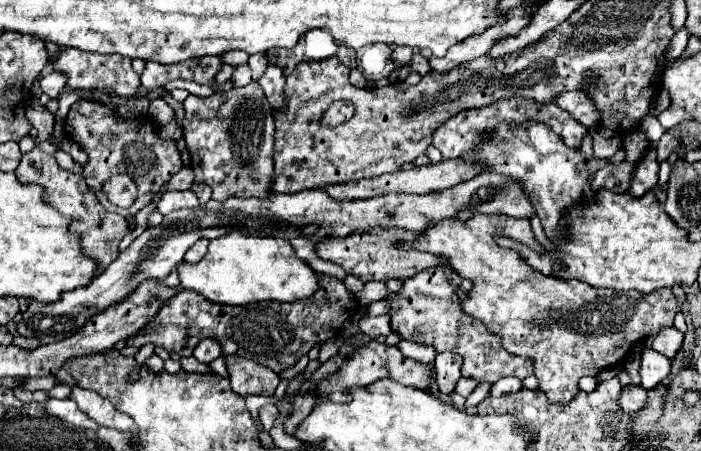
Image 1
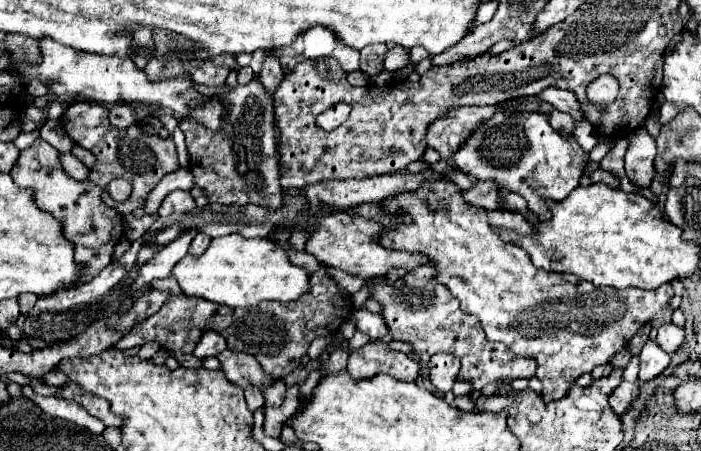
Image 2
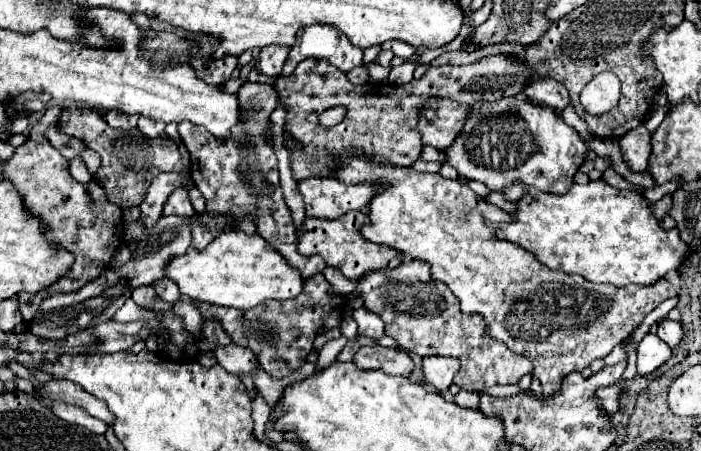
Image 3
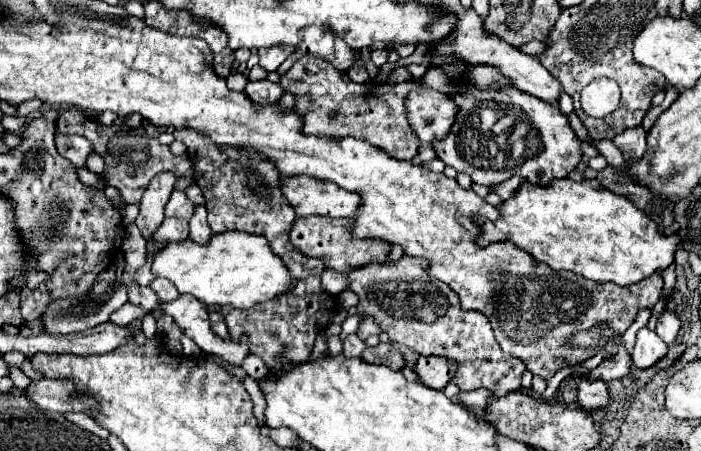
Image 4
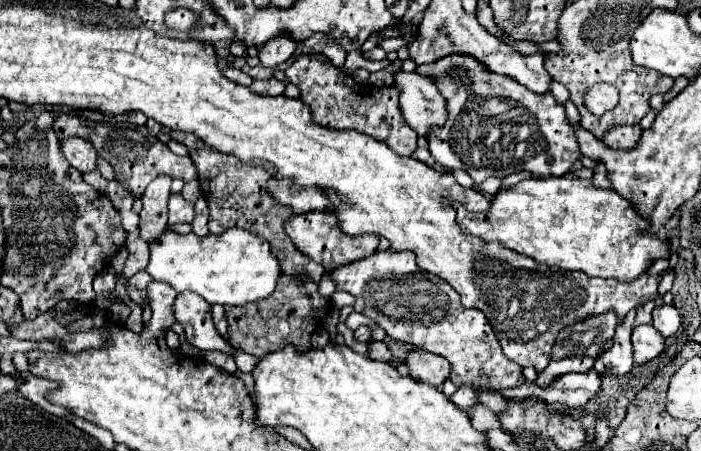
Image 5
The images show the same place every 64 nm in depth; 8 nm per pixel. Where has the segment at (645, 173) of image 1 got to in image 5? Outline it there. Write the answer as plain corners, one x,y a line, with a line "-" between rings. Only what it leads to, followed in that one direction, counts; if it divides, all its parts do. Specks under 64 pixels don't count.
636,124
636,126
616,126
608,132
608,136
604,136
604,144
610,146
610,148
636,148
638,140
642,136
642,128

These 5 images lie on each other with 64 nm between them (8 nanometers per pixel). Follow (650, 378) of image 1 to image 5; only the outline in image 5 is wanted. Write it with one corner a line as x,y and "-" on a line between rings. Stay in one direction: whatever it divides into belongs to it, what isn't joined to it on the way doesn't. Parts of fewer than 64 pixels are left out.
642,324
632,330
634,364
646,364
664,350
664,338
652,328
652,324

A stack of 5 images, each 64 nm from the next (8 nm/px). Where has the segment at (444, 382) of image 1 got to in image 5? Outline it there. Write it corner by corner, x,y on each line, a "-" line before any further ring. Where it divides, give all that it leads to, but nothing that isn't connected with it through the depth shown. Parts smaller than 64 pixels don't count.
414,350
408,354
406,366
414,380
426,382
432,386
440,386
450,376
450,370
452,370
448,360
430,352
420,352
420,350

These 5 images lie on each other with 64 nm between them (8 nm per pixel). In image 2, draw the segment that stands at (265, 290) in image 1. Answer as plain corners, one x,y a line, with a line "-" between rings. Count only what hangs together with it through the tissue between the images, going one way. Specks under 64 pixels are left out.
228,234
212,238
202,256
184,256
172,270
186,296
198,296
224,306
256,306
262,300
292,302
310,292
310,274
294,266
282,244
268,238

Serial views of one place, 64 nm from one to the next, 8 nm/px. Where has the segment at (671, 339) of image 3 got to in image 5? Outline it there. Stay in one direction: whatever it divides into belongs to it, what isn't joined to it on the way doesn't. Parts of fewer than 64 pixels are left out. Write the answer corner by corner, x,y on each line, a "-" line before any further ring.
664,304
662,308
654,308
652,312
652,326
664,336
664,338
670,338
678,332
680,328
680,314
674,306
668,306

